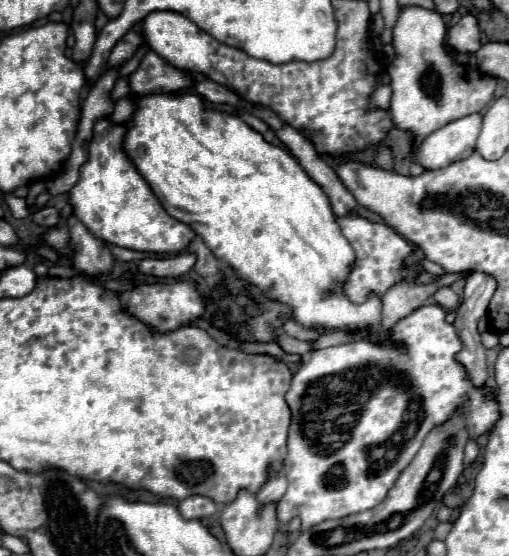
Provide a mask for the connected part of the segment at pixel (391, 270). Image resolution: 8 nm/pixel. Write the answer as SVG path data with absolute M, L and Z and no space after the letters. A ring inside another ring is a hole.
M360 216L338 218L342 234L352 242L356 252L356 264L344 284L344 292L352 302L364 302L370 292L384 294L396 280L400 280L400 264L412 254L412 246L384 224L374 224Z

